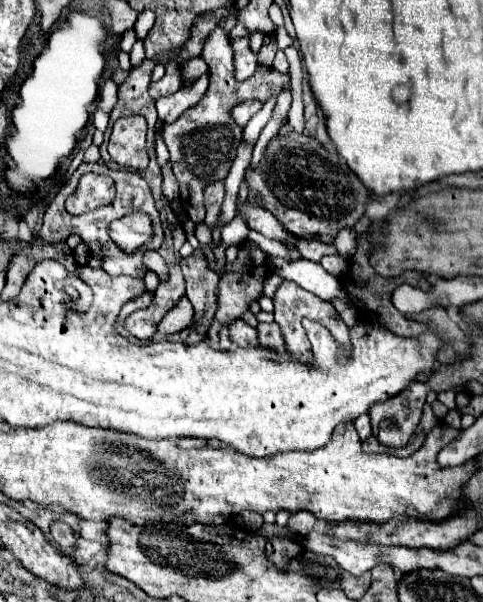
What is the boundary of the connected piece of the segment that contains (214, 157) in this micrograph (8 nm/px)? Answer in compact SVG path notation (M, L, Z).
M216 27L204 43L201 57L209 68L209 88L205 96L185 110L175 122L163 124L161 136L171 154L171 168L181 186L181 202L185 204L193 222L203 222L205 206L203 206L203 188L209 182L223 180L237 156L237 148L243 140L241 128L233 122L229 110L233 104L251 98L269 98L271 94L279 94L289 88L289 74L281 74L269 66L257 66L257 72L243 82L234 77L233 52L228 34Z

